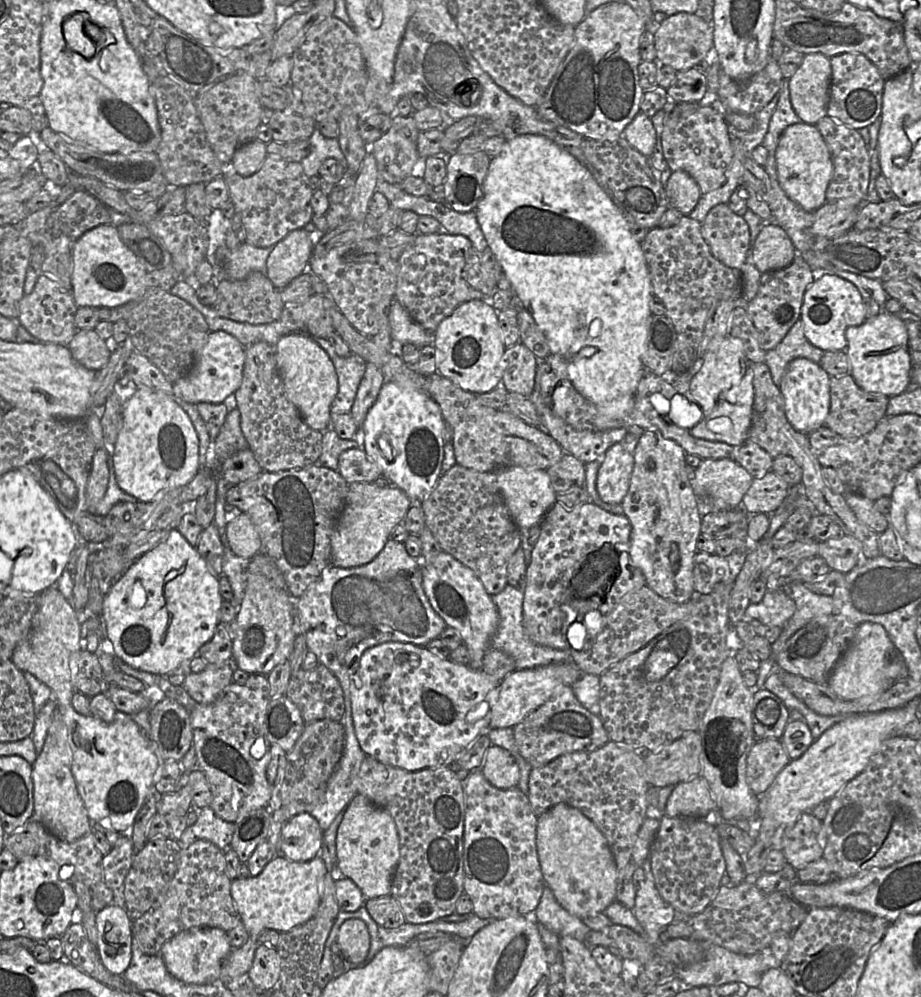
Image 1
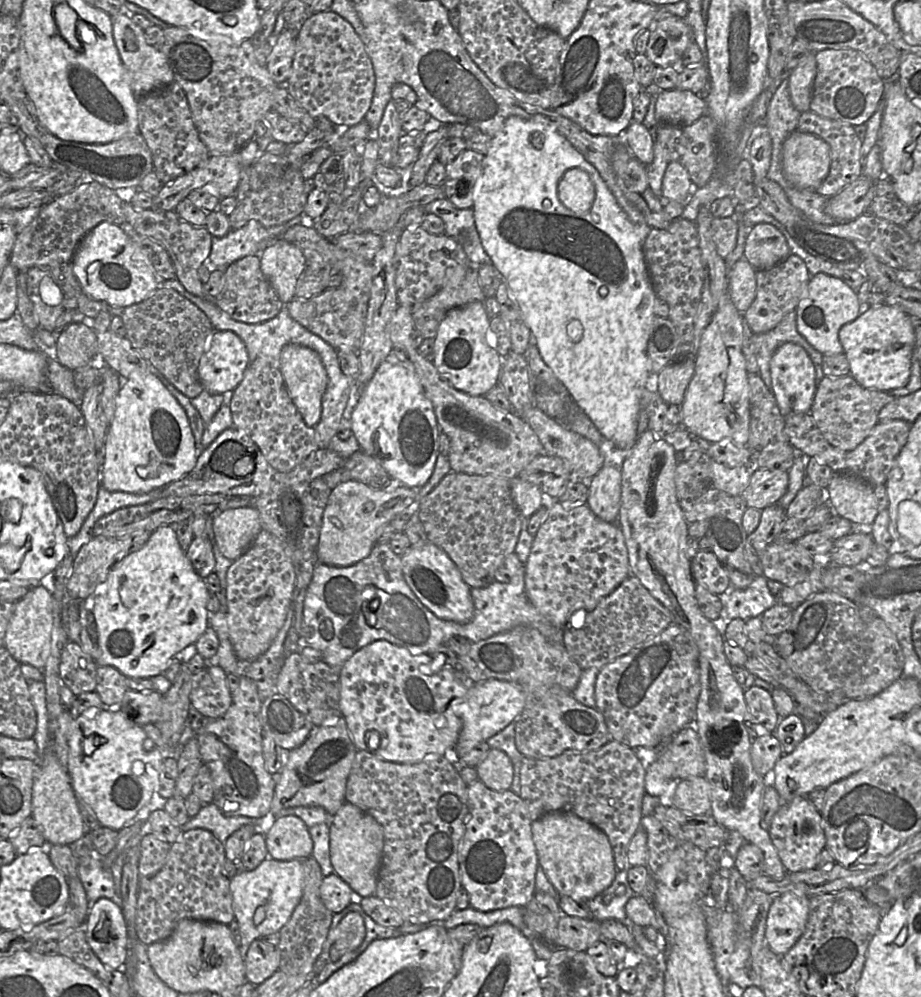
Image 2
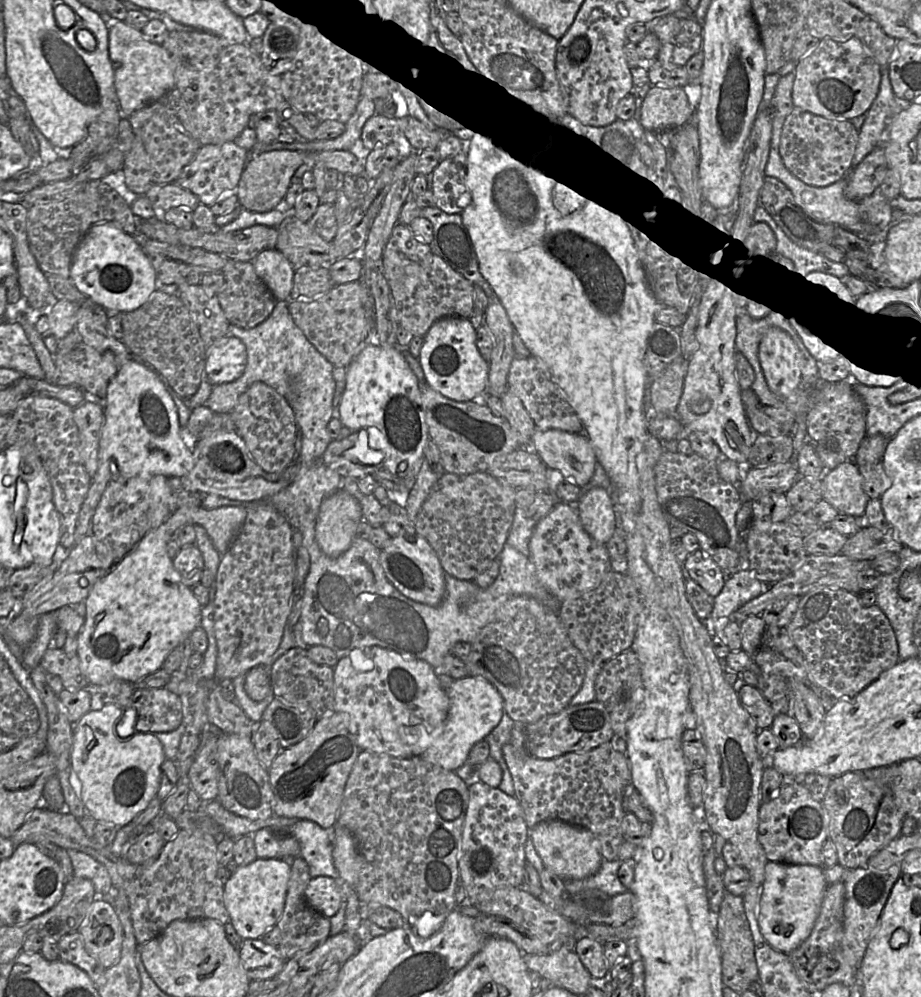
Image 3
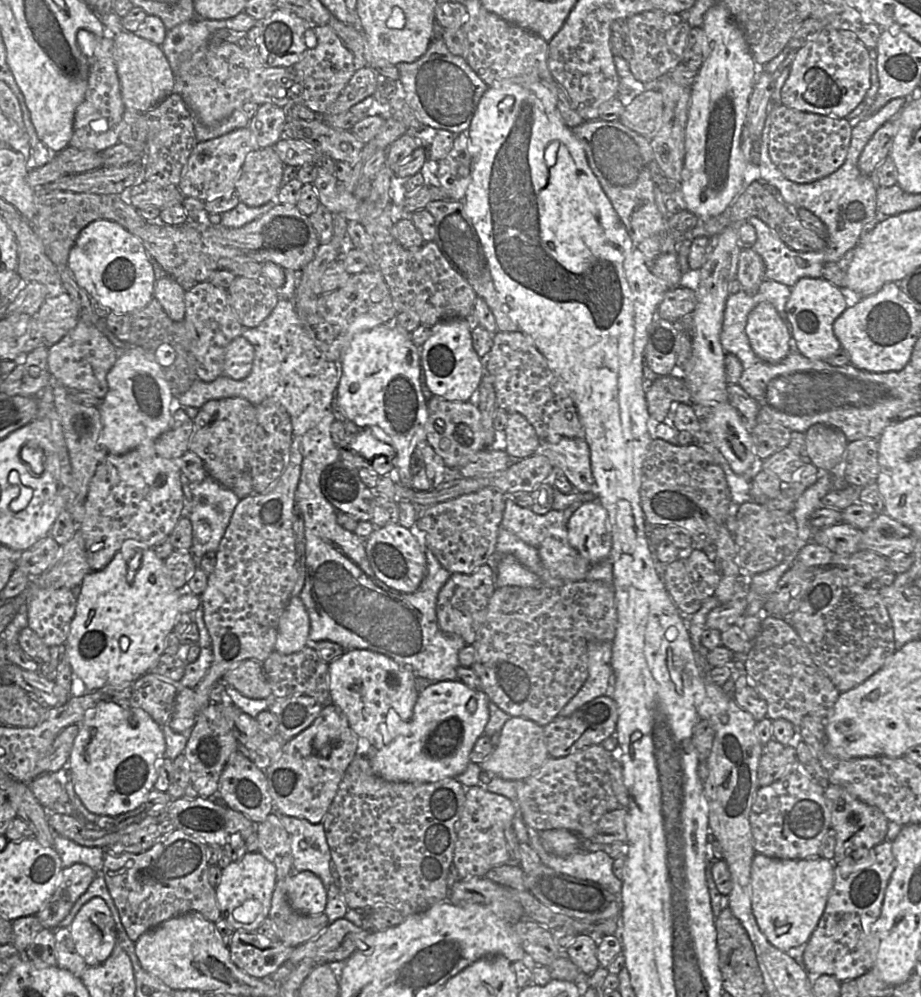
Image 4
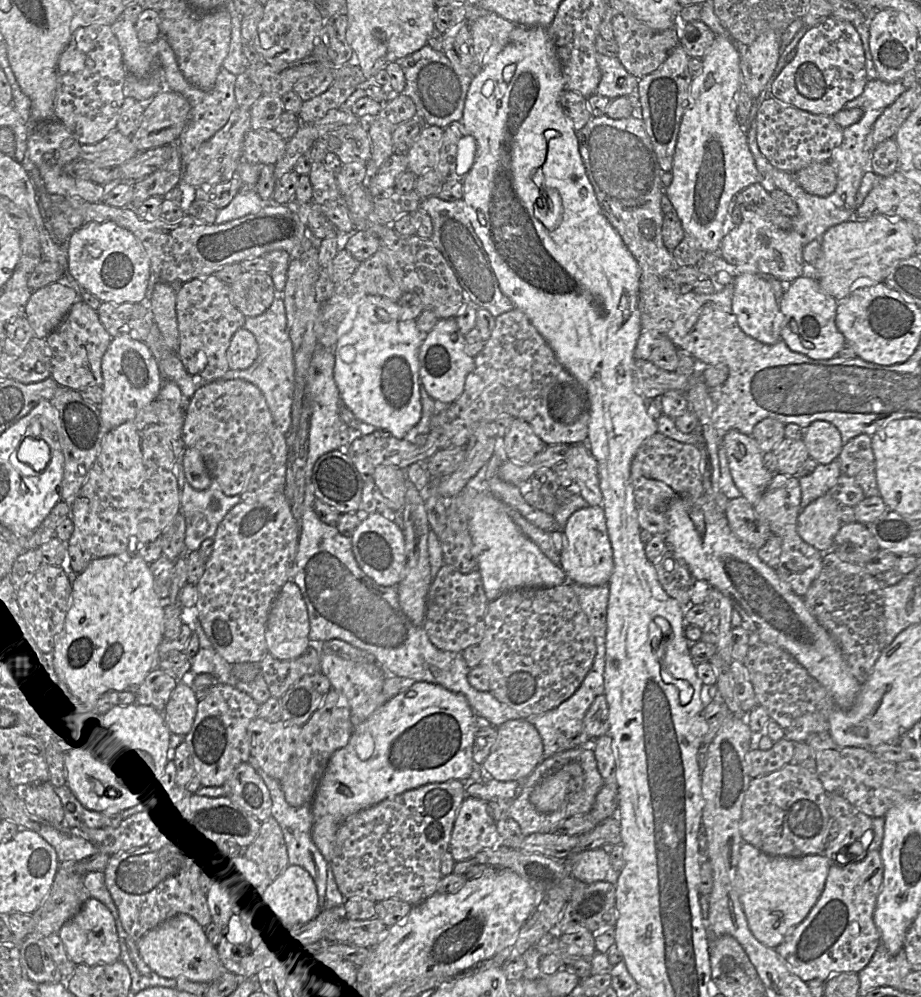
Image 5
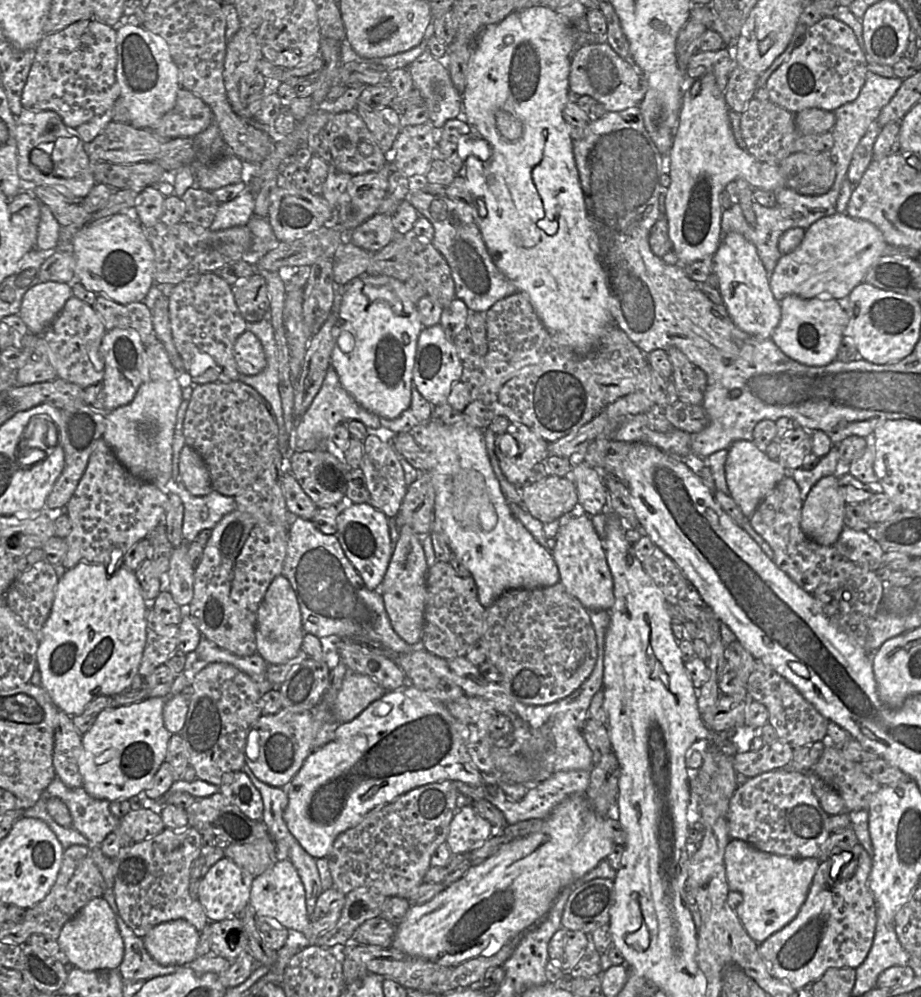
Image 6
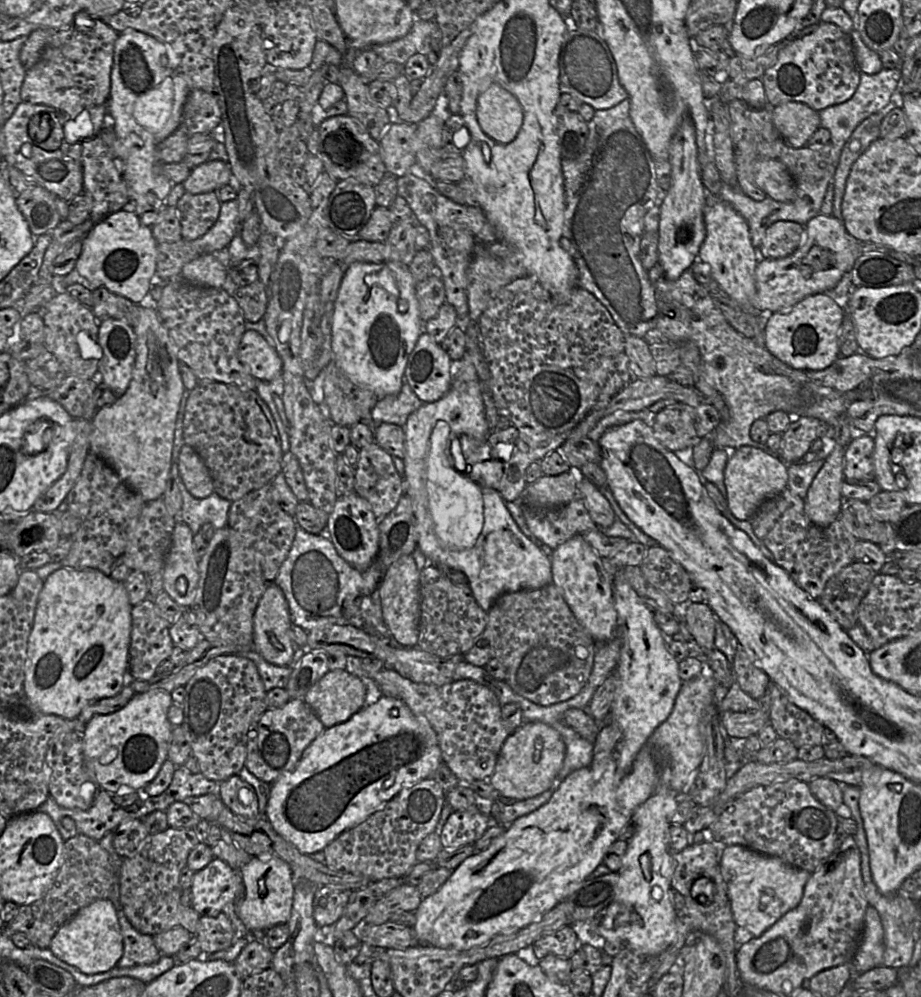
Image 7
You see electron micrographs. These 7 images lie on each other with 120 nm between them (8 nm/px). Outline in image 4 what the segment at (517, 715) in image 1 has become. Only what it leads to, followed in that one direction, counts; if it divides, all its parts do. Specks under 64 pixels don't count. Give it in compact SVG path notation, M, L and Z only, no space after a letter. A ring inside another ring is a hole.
M443 680L432 683L419 692L413 716L407 722L410 731L399 735L382 748L373 747L366 739L359 739L356 755L366 756L373 772L390 782L436 782L455 778L465 771L476 740L484 734L489 720L489 698L481 689L472 689L462 681Z

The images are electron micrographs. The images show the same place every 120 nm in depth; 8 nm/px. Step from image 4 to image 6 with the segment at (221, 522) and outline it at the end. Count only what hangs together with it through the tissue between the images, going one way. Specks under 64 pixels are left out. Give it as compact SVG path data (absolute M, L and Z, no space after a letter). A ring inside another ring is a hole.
M182 482L177 483L177 494L184 505L182 526L183 541L191 543L205 529L212 530L228 513L236 509L232 496L225 496L212 490L205 496L194 496Z

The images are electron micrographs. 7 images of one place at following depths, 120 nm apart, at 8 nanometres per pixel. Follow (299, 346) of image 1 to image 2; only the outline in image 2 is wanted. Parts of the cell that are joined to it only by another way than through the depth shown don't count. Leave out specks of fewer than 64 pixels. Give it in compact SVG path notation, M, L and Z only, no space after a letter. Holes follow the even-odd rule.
M287 344L280 355L279 368L286 389L308 427L314 428L321 418L322 398L328 384L328 376L320 355L299 344Z

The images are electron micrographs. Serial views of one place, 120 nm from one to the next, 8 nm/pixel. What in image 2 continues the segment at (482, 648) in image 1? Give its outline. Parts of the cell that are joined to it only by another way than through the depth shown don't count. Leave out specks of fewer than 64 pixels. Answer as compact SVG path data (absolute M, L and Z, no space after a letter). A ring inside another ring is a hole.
M431 542L410 546L401 556L401 563L406 583L419 601L435 616L458 623L467 623L473 618L471 587L465 583L455 563L442 549Z

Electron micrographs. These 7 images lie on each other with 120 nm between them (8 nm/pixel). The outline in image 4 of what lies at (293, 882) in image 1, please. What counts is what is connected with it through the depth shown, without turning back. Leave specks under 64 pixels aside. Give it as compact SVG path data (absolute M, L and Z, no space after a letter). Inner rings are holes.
M247 852L240 860L232 861L222 870L220 883L215 888L221 919L235 930L257 931L269 916L276 883L276 867L261 853Z

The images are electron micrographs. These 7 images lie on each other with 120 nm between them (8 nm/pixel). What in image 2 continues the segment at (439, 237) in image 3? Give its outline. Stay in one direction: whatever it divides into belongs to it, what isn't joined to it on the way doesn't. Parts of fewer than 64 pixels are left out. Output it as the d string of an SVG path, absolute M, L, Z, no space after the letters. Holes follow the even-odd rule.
M447 198L436 199L423 206L425 213L432 213L439 216L444 223L444 234L454 239L464 250L467 257L474 263L491 263L485 252L479 234L475 226L472 208L456 208Z

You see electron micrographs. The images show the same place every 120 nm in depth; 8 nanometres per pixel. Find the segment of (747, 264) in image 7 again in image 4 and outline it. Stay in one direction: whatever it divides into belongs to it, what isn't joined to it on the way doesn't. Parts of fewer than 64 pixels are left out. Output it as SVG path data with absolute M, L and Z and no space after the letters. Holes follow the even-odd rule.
M769 302L759 303L749 313L746 334L755 354L765 362L778 363L790 352L791 330Z

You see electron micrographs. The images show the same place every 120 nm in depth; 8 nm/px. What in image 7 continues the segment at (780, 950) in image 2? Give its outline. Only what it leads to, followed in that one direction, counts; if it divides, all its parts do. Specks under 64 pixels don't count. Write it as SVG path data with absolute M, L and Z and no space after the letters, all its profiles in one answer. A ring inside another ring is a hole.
M738 844L721 847L720 866L736 925L748 930L754 937L761 936L800 903L811 875L809 871L792 866L778 857Z

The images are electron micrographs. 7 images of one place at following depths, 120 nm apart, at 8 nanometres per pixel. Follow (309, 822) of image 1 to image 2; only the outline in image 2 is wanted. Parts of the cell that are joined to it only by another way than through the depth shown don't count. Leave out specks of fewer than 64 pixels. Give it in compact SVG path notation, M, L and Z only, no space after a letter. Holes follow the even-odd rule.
M297 816L277 818L265 835L269 857L274 860L304 860L312 855L309 827Z

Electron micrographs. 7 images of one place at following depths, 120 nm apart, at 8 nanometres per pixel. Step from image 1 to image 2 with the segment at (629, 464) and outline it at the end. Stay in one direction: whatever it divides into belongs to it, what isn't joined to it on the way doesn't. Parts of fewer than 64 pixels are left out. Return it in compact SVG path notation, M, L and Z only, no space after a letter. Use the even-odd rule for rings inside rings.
M604 464L588 487L586 504L601 520L614 523L621 504L621 468Z

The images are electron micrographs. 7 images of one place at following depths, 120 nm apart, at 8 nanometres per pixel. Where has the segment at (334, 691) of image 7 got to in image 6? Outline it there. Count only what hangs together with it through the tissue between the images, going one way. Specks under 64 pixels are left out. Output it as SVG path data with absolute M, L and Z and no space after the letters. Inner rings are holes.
M348 671L334 700L333 713L339 722L349 722L386 692L371 677Z

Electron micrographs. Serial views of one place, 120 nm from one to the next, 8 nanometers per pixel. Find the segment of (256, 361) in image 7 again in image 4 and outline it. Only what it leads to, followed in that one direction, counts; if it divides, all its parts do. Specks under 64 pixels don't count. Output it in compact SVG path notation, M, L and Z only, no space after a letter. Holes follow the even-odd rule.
M243 336L234 338L226 348L223 375L243 379L252 370L255 357L253 345Z

